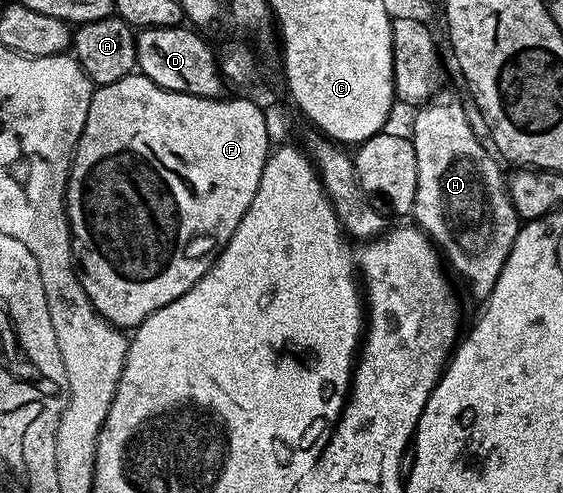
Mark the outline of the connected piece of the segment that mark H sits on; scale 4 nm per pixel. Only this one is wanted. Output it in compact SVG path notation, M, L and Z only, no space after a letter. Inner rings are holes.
M444 93L433 94L429 101L415 111L416 119L412 122L410 137L418 160L418 188L411 217L415 225L427 234L450 270L452 265L451 273L461 274L465 284L472 289L473 296L484 300L494 288L506 264L506 256L510 256L510 248L514 248L514 240L520 231L522 219L512 207L505 175L500 175L501 163L493 157L487 145L484 147L476 139L472 122L468 119L463 104L454 95Z

